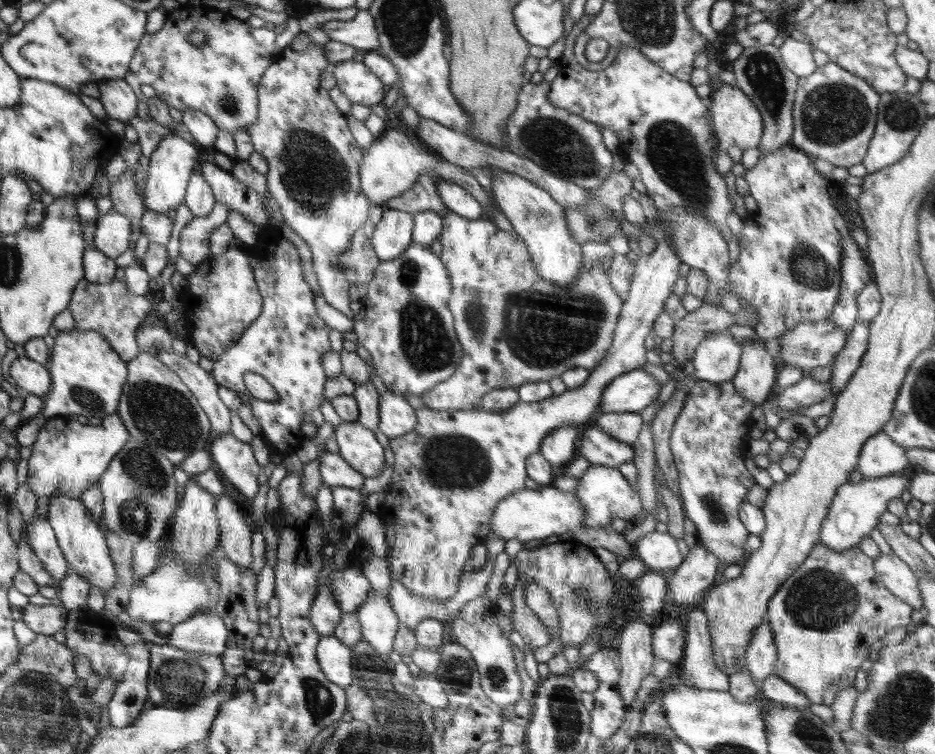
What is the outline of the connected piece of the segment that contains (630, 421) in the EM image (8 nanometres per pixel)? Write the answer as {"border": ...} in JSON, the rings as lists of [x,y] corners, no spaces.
{"border":[[[606,412],[597,415],[593,423],[606,434],[633,446],[644,420],[638,412]]]}

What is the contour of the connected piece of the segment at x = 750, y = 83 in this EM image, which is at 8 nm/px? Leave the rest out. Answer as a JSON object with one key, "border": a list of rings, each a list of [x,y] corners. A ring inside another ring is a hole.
{"border":[[[772,43],[743,48],[738,58],[732,61],[732,74],[736,75],[736,87],[750,98],[762,116],[763,136],[759,150],[766,155],[790,145],[794,125],[792,110],[799,77],[786,68],[779,48]]]}

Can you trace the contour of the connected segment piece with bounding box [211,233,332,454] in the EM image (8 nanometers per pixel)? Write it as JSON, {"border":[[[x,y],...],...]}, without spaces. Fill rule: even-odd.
{"border":[[[274,233],[272,235],[275,238],[274,242],[273,244],[269,245],[267,249],[257,248],[254,244],[250,247],[250,250],[248,251],[250,255],[257,259],[255,268],[253,269],[253,275],[255,276],[255,281],[257,282],[258,292],[262,295],[263,298],[262,312],[258,315],[258,318],[254,320],[254,322],[242,333],[242,336],[238,339],[238,342],[235,342],[232,346],[228,346],[228,349],[226,349],[226,351],[224,351],[224,353],[216,361],[214,361],[211,375],[216,379],[216,382],[219,384],[219,386],[225,386],[230,390],[235,390],[236,392],[240,392],[240,394],[244,394],[244,396],[249,397],[252,405],[252,414],[254,414],[254,418],[258,420],[260,428],[262,428],[262,439],[273,452],[286,454],[290,451],[295,451],[300,448],[300,446],[302,446],[302,444],[308,439],[306,436],[303,435],[300,429],[300,426],[302,426],[302,424],[305,422],[303,417],[304,413],[310,414],[310,416],[312,416],[314,424],[316,424],[317,427],[325,422],[324,417],[322,416],[322,412],[320,411],[320,404],[322,404],[322,401],[324,399],[324,395],[322,394],[322,392],[324,392],[323,388],[327,376],[326,374],[324,374],[321,361],[322,357],[324,357],[324,354],[332,351],[330,339],[328,339],[328,334],[330,334],[331,328],[326,324],[326,322],[324,322],[324,320],[322,320],[322,318],[320,318],[320,315],[316,310],[316,295],[312,291],[312,289],[310,289],[308,283],[306,283],[306,280],[304,279],[302,267],[300,267],[300,254],[298,253],[298,248],[279,233]],[[244,372],[256,372],[258,374],[261,374],[272,386],[274,386],[276,392],[278,392],[280,400],[276,402],[266,402],[258,398],[254,398],[254,396],[249,393],[248,389],[246,389],[246,386],[244,385]]]}

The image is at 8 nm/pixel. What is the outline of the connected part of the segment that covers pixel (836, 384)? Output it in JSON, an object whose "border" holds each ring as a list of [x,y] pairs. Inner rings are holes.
{"border":[[[857,321],[849,332],[844,348],[840,350],[833,363],[833,374],[827,380],[833,392],[839,392],[852,378],[854,371],[862,363],[869,339],[869,323]]]}

